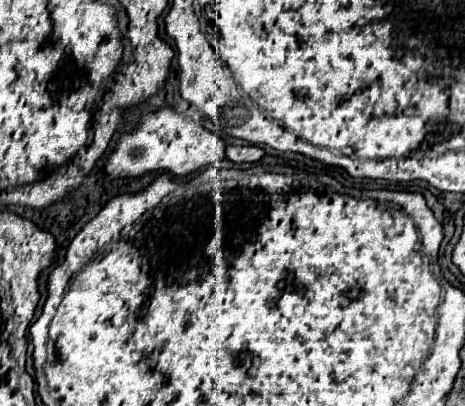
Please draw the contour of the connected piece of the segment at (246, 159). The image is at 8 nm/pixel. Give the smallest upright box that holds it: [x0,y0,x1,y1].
[226,145,264,163]

